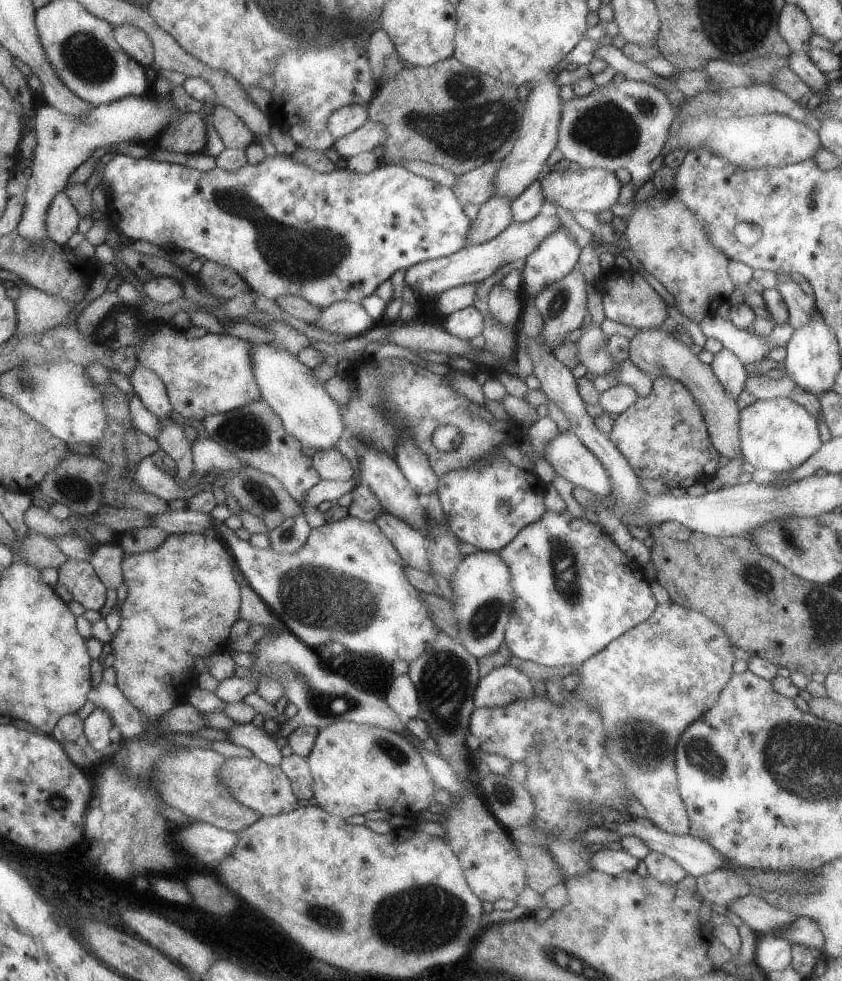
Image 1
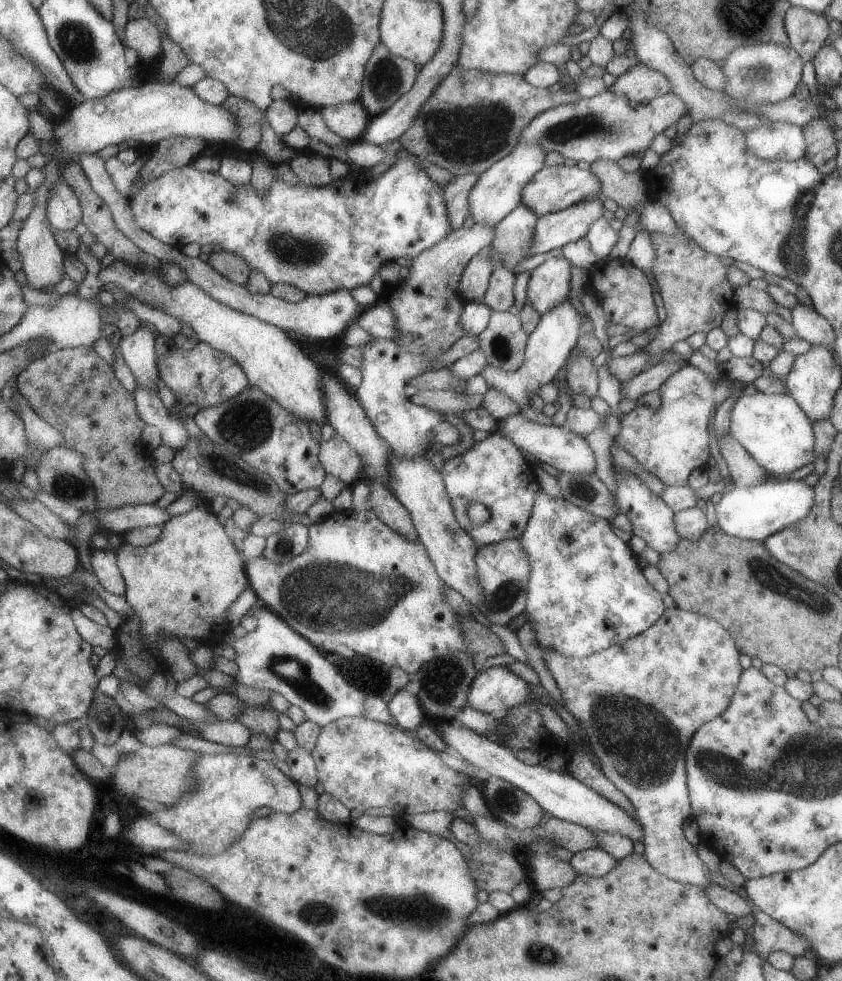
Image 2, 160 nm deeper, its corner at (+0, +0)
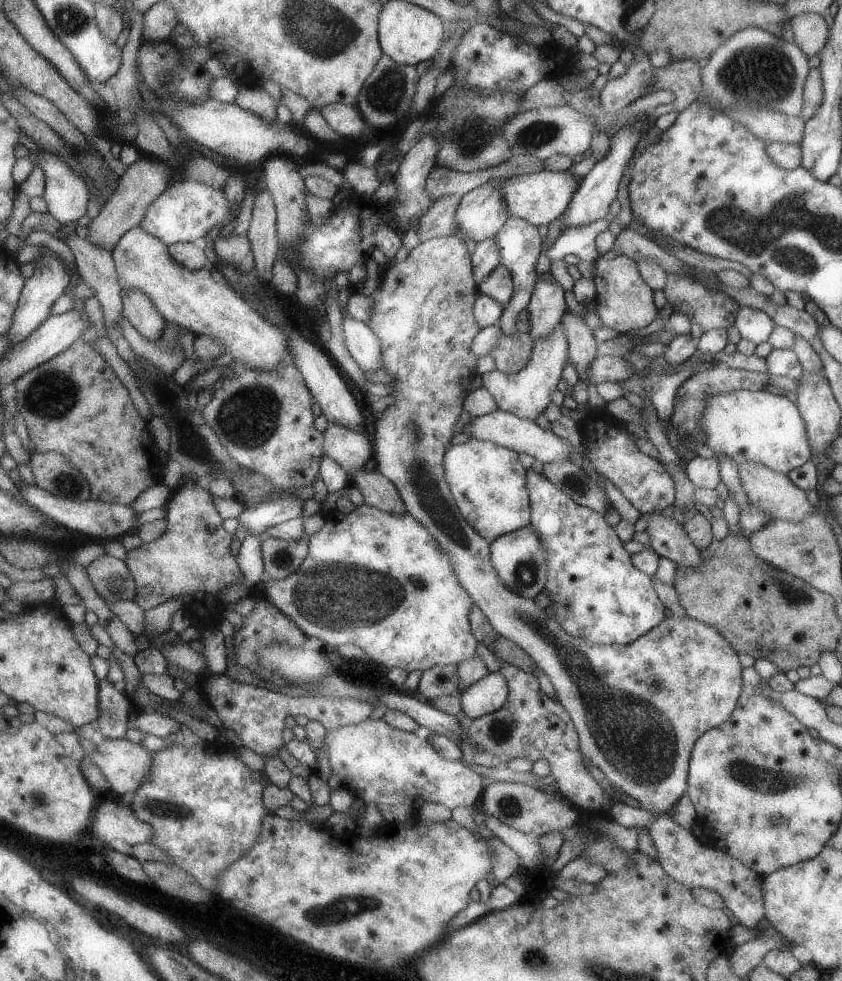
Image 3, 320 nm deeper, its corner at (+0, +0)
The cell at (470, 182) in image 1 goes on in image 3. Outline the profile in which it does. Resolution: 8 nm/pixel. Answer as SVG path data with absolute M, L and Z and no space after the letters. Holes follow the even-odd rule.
M448 195L436 199L429 206L429 209L421 216L416 232L421 243L458 232L455 214L460 201L461 196Z

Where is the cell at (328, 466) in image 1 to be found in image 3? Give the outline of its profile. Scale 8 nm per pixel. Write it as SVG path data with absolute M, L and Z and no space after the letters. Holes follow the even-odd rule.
M328 422L324 432L324 452L346 472L363 467L373 456L366 433L354 427Z

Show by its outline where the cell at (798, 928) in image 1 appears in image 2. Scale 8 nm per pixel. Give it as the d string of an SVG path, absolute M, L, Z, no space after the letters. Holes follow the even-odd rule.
M756 905L753 906L753 915L756 922L749 938L753 942L751 950L763 961L767 960L771 952L784 951L796 958L810 950L811 947L805 937L792 932L792 929L770 918Z

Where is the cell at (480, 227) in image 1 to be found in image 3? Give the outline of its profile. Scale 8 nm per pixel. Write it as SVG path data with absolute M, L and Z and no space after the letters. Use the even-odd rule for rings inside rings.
M456 233L447 237L436 237L424 241L413 248L409 252L409 256L402 260L402 262L396 262L394 260L383 267L381 284L373 296L373 315L370 315L367 322L370 330L374 332L379 340L382 357L381 366L394 380L390 386L390 395L394 395L394 404L391 404L381 412L380 418L375 422L373 456L378 464L379 471L385 474L386 478L390 479L396 485L399 495L406 505L406 510L426 528L433 536L433 539L439 544L440 548L447 552L447 558L451 560L451 567L454 567L454 570L457 572L456 576L458 582L466 589L466 592L471 596L474 604L487 616L491 626L499 632L500 636L522 647L527 654L535 660L537 666L548 675L548 678L550 678L557 692L560 703L563 704L563 707L568 711L568 714L570 714L577 733L579 734L579 747L583 754L583 765L586 768L591 765L592 767L602 770L616 789L636 799L641 804L640 808L655 814L654 822L649 824L647 829L658 850L658 862L667 872L667 875L677 880L679 883L686 885L689 889L707 888L716 891L722 897L725 906L730 908L734 916L738 918L740 925L747 926L748 928L756 928L758 922L766 916L765 900L763 899L763 878L754 871L751 871L743 862L740 862L740 860L728 855L726 851L718 848L718 846L704 846L704 844L692 834L690 829L685 829L683 826L680 826L669 816L669 810L683 797L683 794L687 794L687 772L689 771L690 755L694 744L696 744L696 740L702 736L702 732L708 732L711 728L717 727L719 724L730 719L732 711L736 708L738 699L742 694L743 666L739 661L738 653L713 626L704 624L688 616L679 617L674 614L668 614L667 618L658 626L640 635L633 643L628 643L627 645L590 644L584 639L568 634L556 620L556 617L547 614L547 610L542 609L536 604L534 599L526 598L518 594L518 591L508 588L508 586L504 584L504 581L498 576L494 568L488 541L483 536L479 535L479 532L471 526L457 507L457 502L445 477L443 458L445 457L445 452L450 447L449 444L453 437L452 434L454 434L454 430L456 430L456 422L458 422L458 418L460 418L460 414L462 414L463 404L467 397L467 392L463 389L461 381L468 381L471 377L474 378L474 376L477 375L476 362L478 362L479 357L471 351L471 346L474 337L482 330L473 313L475 298L479 291L477 282L474 280L471 256L466 247L466 243Z

